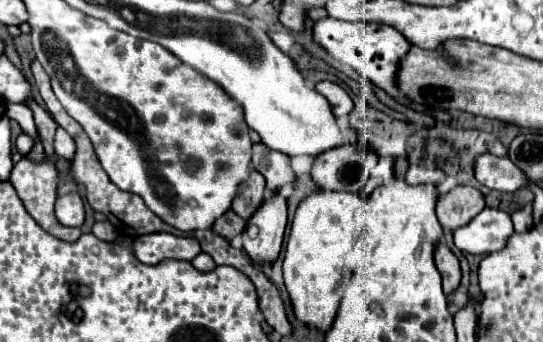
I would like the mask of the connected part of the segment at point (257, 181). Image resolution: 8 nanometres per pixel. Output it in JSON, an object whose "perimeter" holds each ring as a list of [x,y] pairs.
{"perimeter":[[[251,168],[247,180],[237,188],[237,196],[233,198],[233,212],[239,214],[243,220],[247,220],[255,208],[263,202],[265,198],[265,178]]]}

